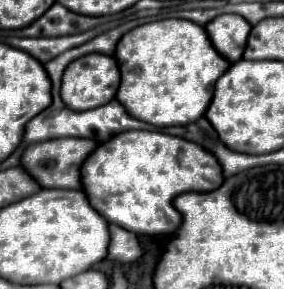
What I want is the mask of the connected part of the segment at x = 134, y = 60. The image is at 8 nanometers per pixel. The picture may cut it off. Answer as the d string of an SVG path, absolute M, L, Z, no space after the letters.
M177 18L133 28L121 38L113 56L121 70L121 86L115 98L133 118L159 128L189 124L205 116L217 78L229 68L229 62L209 42L203 26Z

